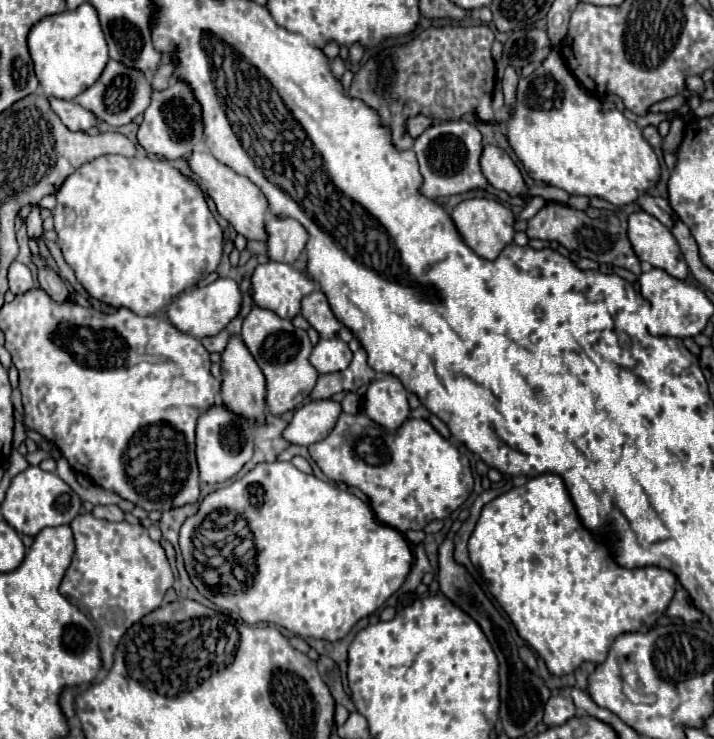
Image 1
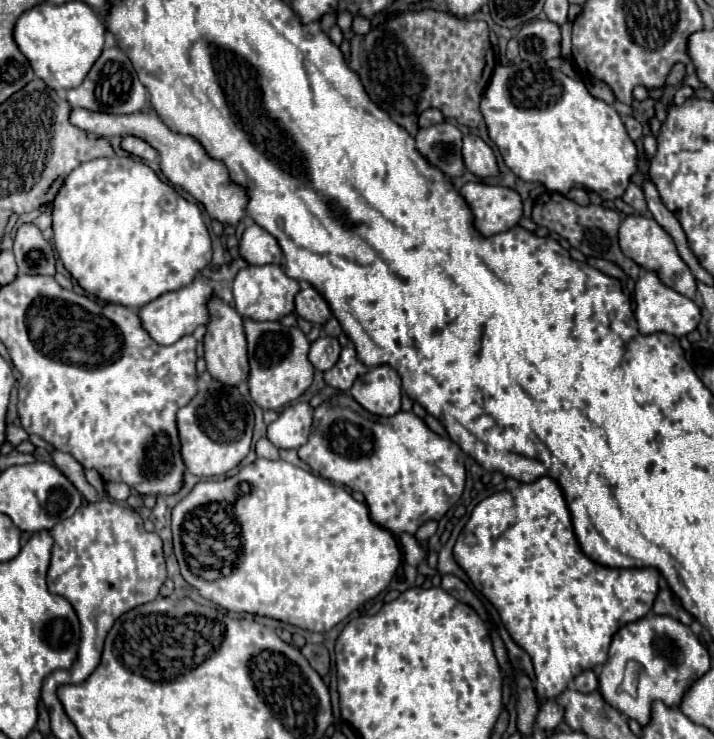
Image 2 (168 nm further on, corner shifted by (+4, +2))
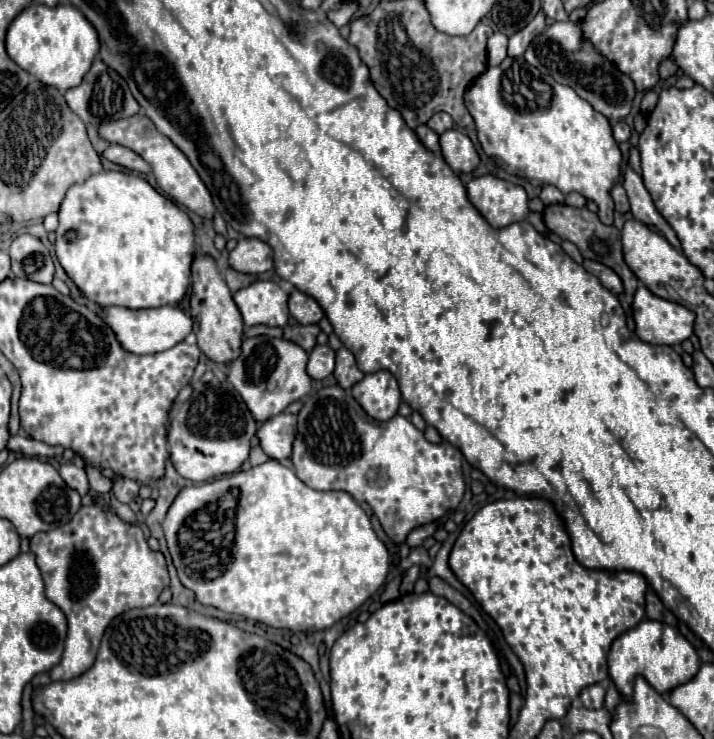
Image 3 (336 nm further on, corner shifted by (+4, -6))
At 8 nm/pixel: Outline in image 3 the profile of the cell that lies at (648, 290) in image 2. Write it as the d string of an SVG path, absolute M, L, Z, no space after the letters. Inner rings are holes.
M640 286L636 290L631 311L635 321L634 333L638 334L638 338L642 342L674 346L674 344L682 344L684 340L688 340L694 334L694 318L696 316L692 314L692 310L688 310L688 308L676 304L676 302L664 300L664 298L656 296L656 294L652 294L646 286Z

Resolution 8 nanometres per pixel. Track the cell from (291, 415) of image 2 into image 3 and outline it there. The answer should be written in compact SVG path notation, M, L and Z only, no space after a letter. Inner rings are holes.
M282 412L278 416L272 416L258 428L258 438L262 450L274 458L284 460L292 454L292 442L296 438L296 414Z

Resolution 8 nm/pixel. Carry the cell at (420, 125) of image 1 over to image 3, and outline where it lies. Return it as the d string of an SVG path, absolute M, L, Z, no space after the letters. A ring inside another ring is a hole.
M438 112L438 114L434 114L428 122L426 122L434 132L438 132L438 134L444 134L446 130L450 130L452 128L452 118L446 114L446 112Z

